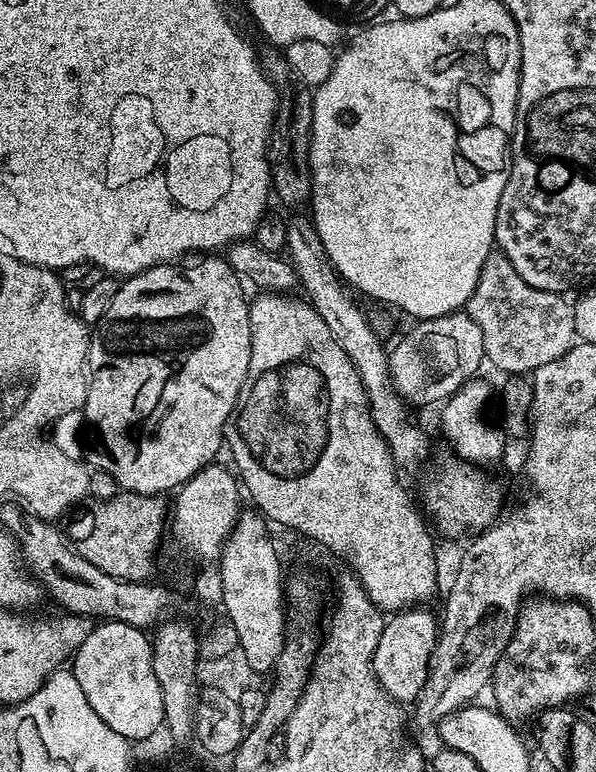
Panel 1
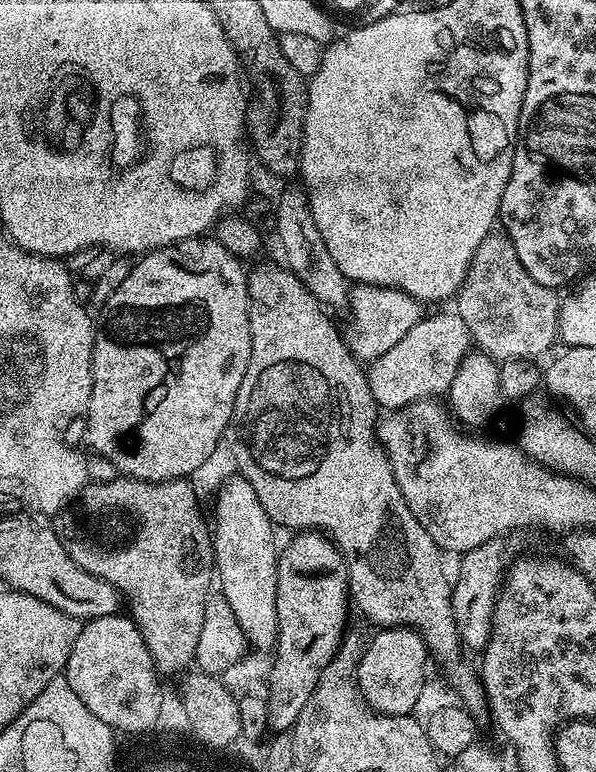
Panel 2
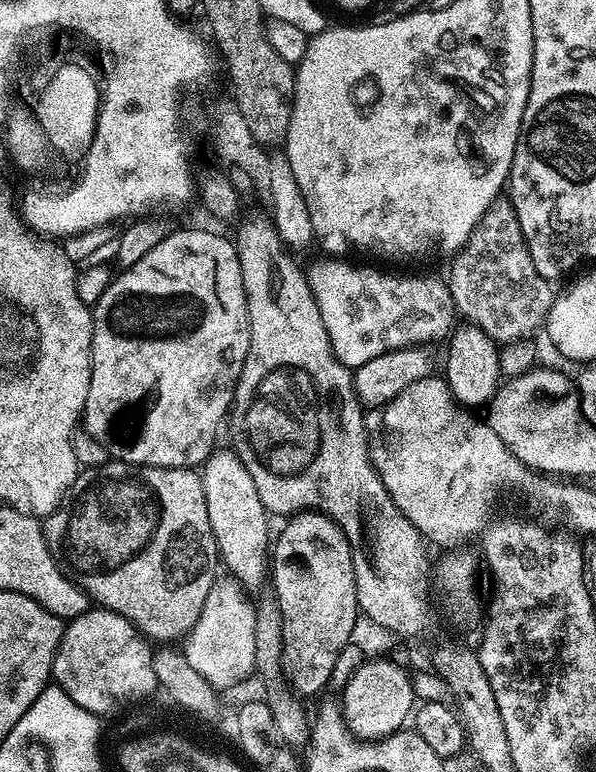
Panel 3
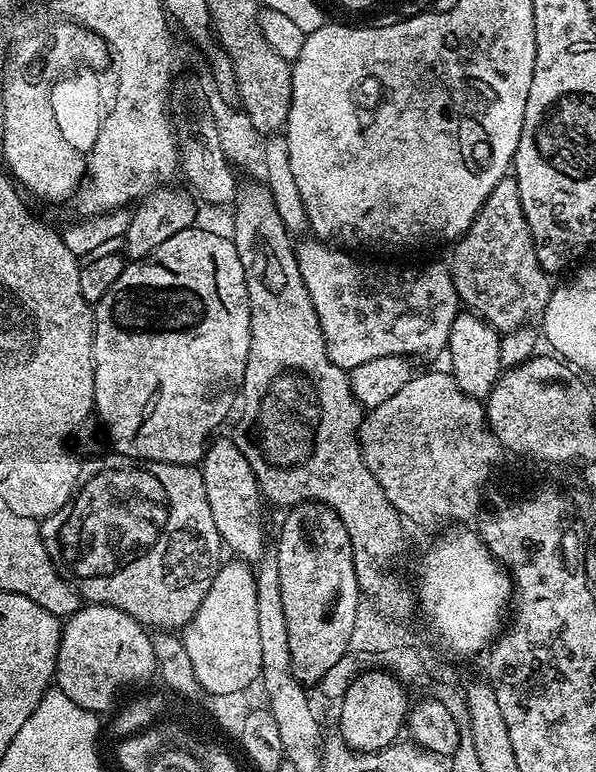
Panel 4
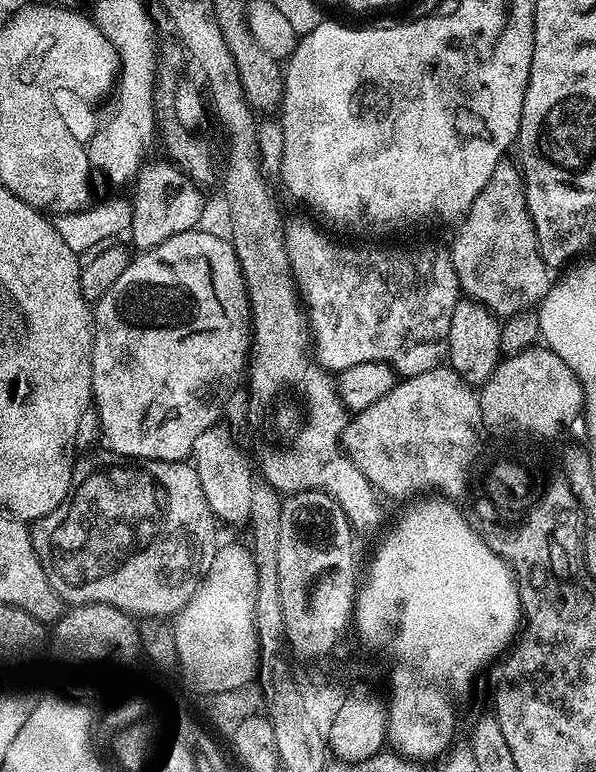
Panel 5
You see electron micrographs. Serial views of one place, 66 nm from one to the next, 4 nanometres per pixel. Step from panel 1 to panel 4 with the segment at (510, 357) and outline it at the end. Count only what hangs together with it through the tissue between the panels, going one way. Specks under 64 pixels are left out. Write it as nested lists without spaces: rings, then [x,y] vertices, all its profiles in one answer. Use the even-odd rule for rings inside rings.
[[[506,175],[490,190],[486,202],[472,219],[472,225],[465,230],[463,236],[455,241],[456,249],[452,252],[450,271],[461,305],[467,311],[475,312],[483,318],[491,328],[503,334],[515,328],[525,327],[532,319],[543,317],[544,307],[552,297],[553,281],[549,273],[538,262],[538,254],[534,254],[534,242],[530,234],[530,226],[526,216],[522,214],[522,202],[518,198],[518,186],[511,175]]]

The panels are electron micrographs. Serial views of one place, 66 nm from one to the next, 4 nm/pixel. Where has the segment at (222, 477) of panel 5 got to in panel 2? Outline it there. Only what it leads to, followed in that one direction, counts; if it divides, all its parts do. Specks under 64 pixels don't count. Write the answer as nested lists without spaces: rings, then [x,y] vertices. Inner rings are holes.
[[[233,474],[220,488],[216,496],[216,524],[214,520],[214,535],[212,537],[212,555],[214,557],[214,572],[218,577],[222,597],[229,603],[242,628],[242,634],[247,640],[247,647],[257,653],[268,654],[275,649],[277,632],[279,630],[278,614],[275,610],[275,596],[278,594],[276,581],[278,545],[272,541],[274,525],[272,519],[262,510],[262,502],[258,502],[258,494],[254,494],[254,486],[246,482],[243,476]]]

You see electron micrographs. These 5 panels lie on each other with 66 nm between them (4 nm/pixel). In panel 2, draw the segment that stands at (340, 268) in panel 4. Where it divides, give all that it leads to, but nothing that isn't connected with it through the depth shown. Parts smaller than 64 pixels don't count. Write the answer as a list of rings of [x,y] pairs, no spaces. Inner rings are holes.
[[[356,284],[350,292],[350,313],[352,312],[352,325],[346,328],[346,343],[353,356],[361,362],[376,360],[390,346],[402,342],[406,334],[422,319],[421,301],[415,300],[397,288],[383,288],[373,284]]]

